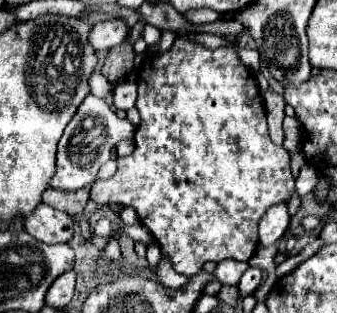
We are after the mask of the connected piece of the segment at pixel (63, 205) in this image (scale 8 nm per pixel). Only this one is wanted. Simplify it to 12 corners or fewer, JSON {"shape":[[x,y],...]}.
{"shape":[[89,187],[83,191],[43,193],[47,205],[75,217],[89,201]]}

